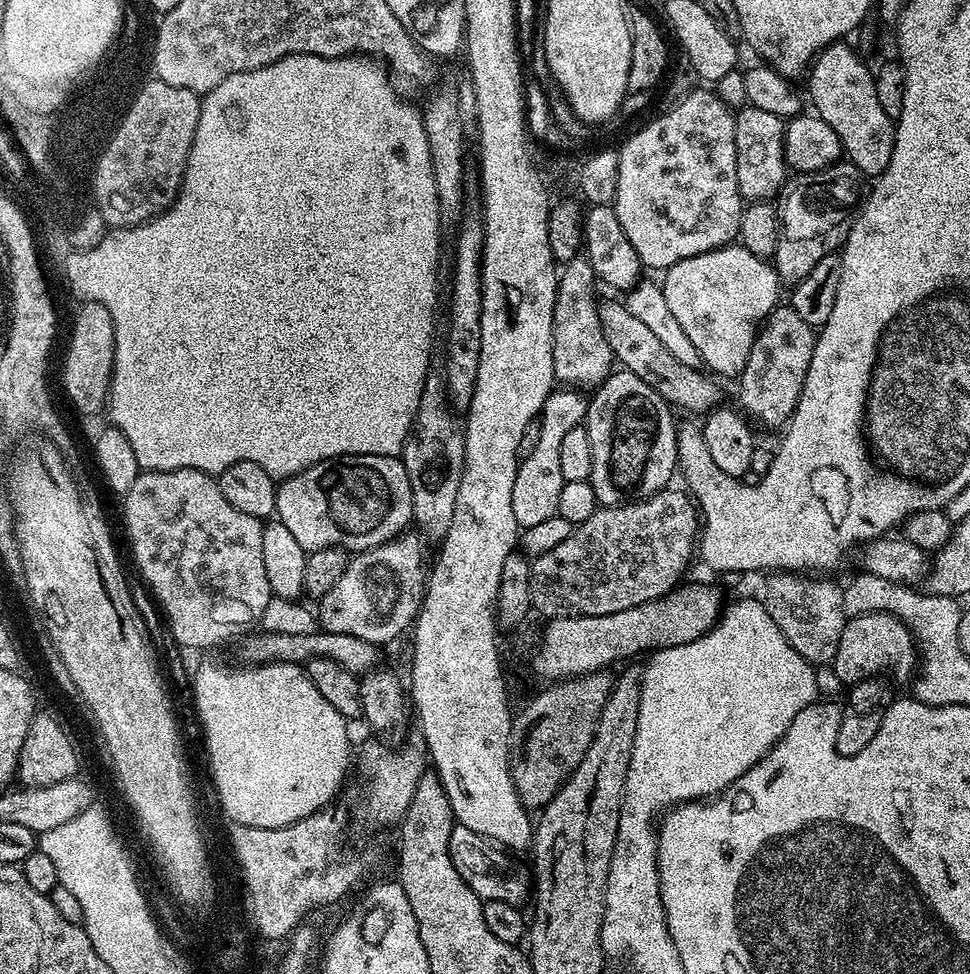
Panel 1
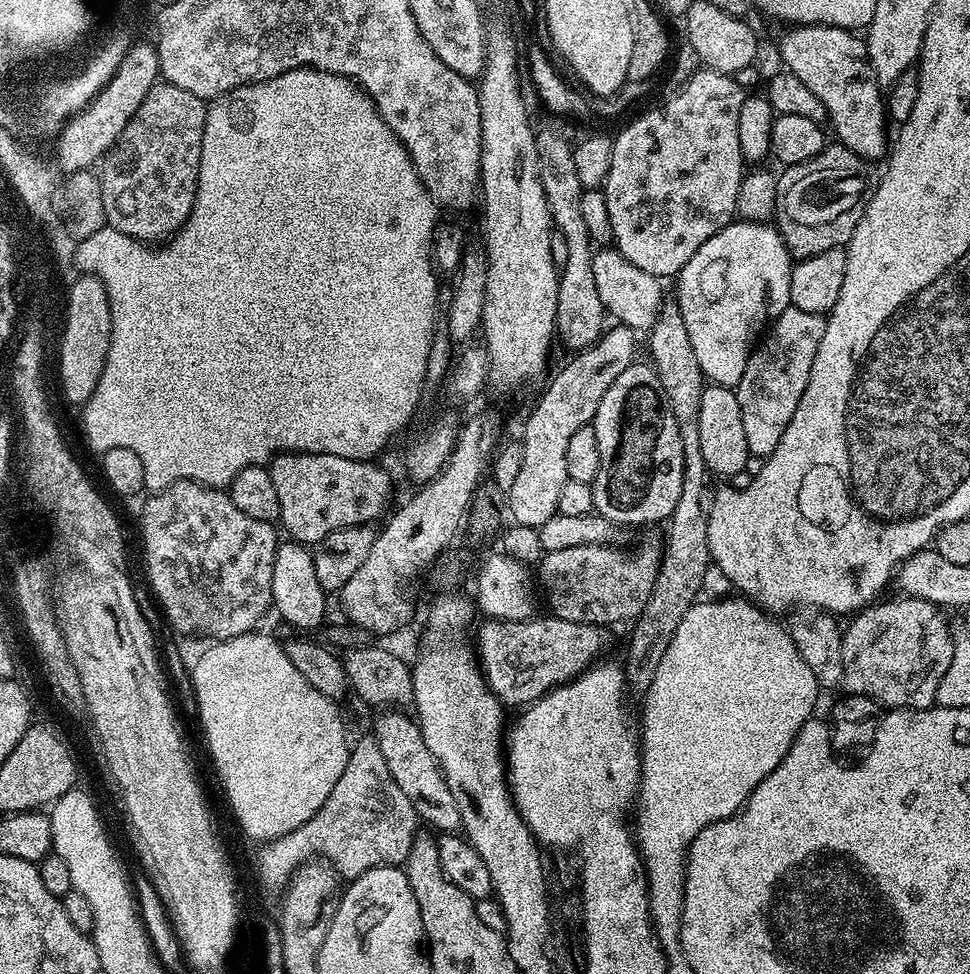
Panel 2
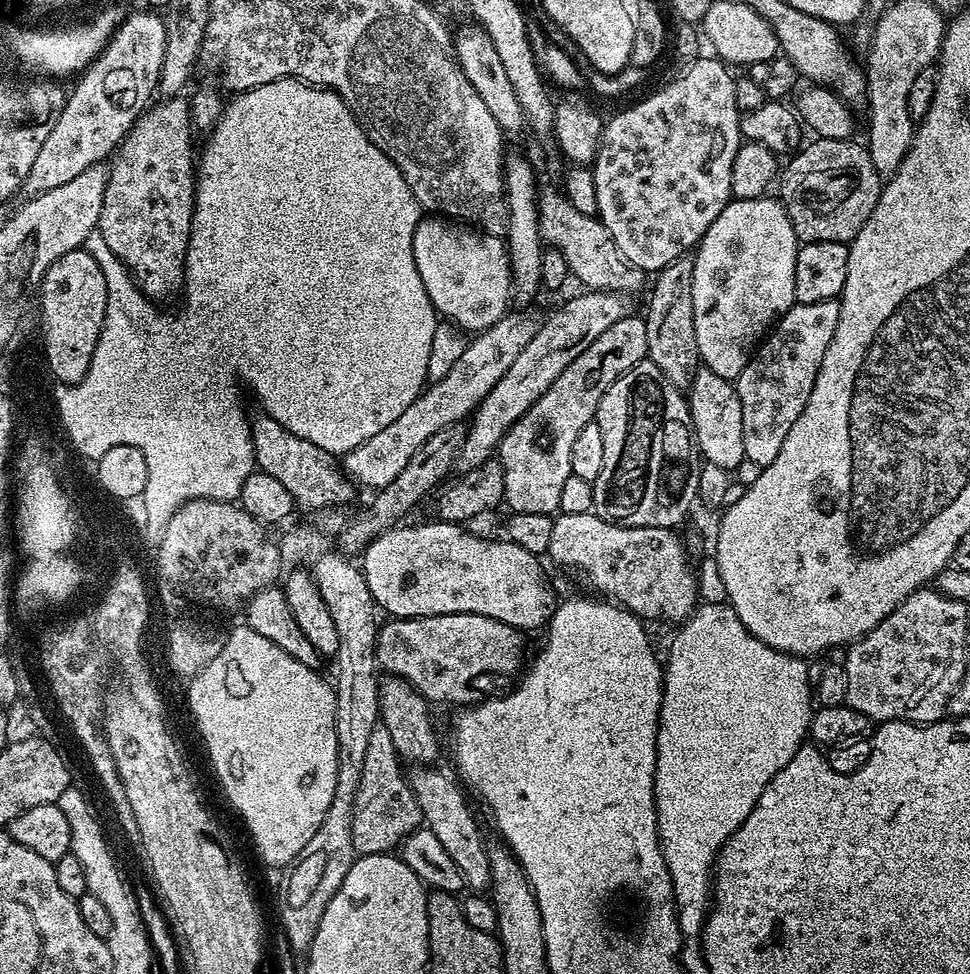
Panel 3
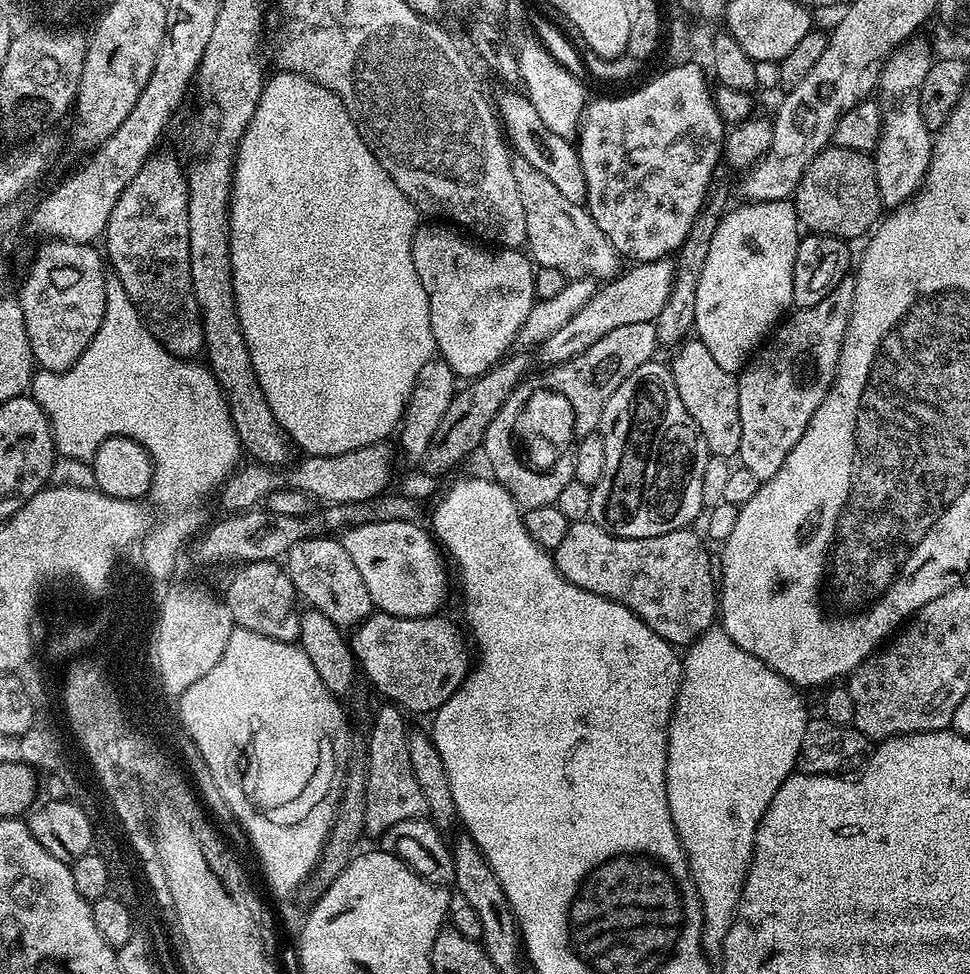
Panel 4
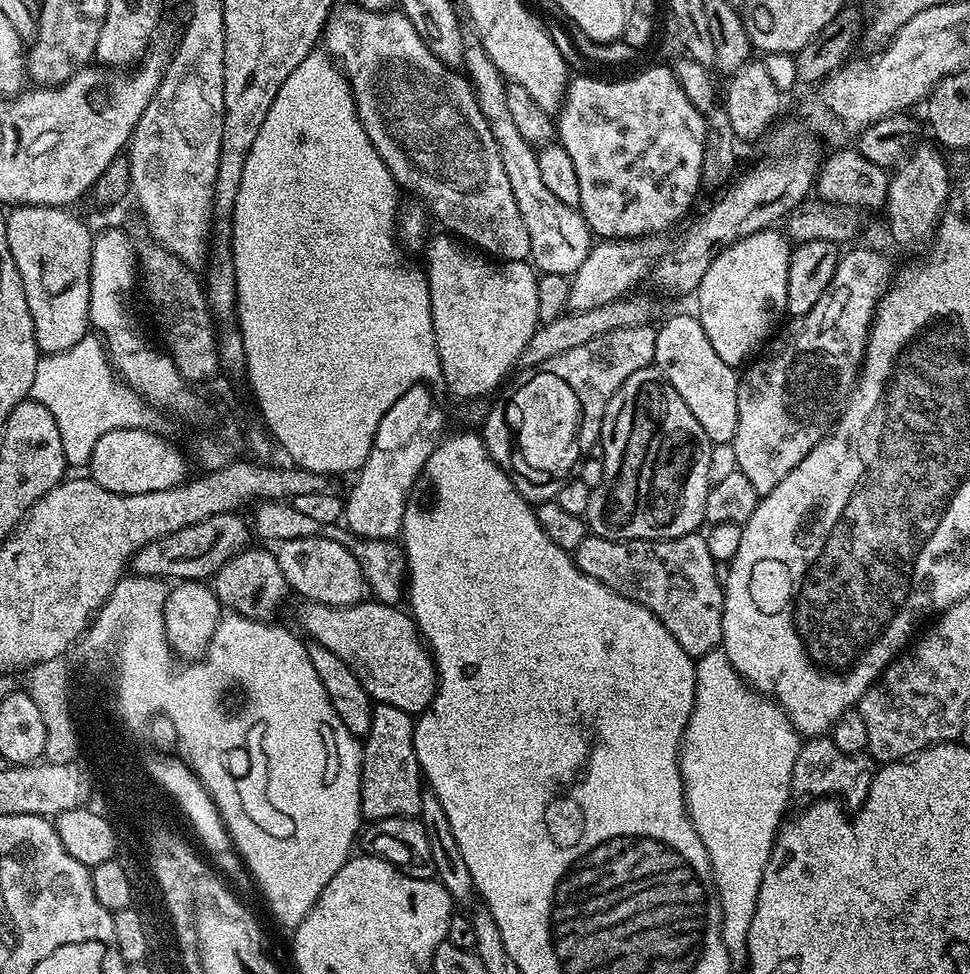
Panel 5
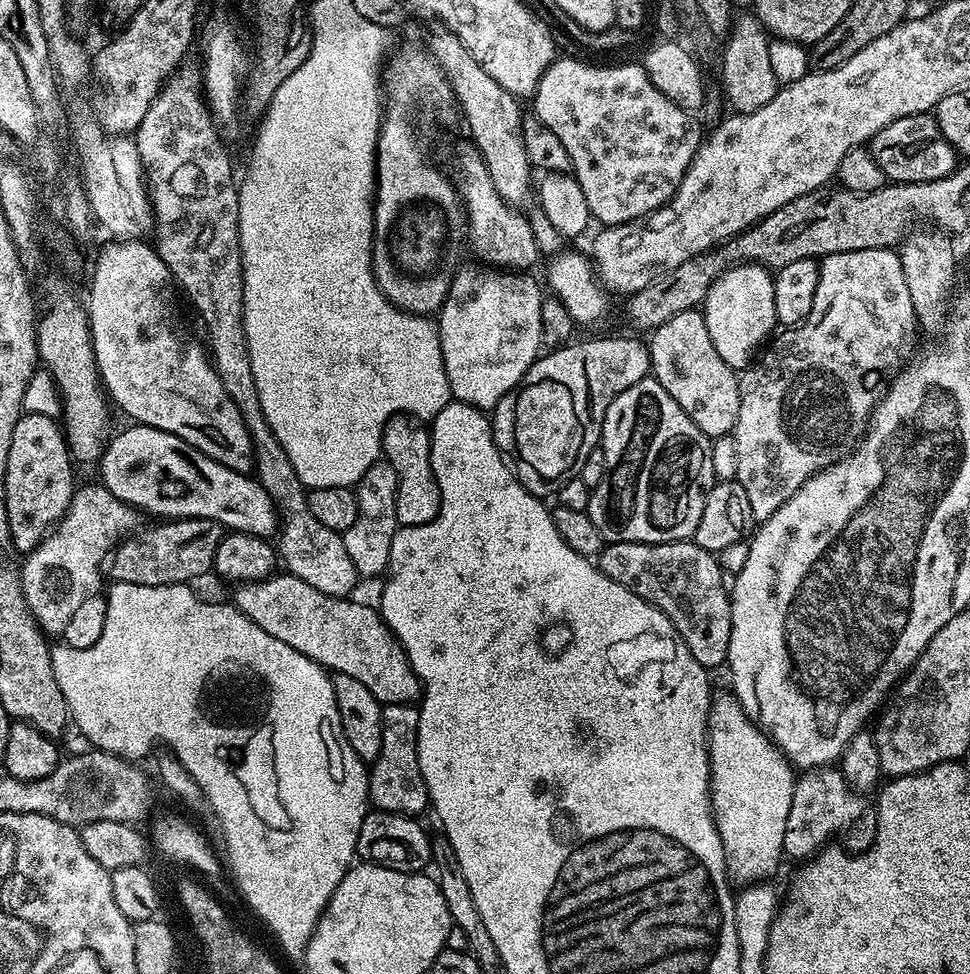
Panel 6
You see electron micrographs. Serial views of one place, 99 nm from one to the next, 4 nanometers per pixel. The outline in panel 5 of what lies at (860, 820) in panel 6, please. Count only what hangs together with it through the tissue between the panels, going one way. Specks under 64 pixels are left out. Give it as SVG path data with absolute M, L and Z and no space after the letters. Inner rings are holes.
M818 736L801 743L798 758L794 758L792 790L797 797L839 798L849 809L856 810L868 797L873 775L874 761L871 756L843 752L828 736Z

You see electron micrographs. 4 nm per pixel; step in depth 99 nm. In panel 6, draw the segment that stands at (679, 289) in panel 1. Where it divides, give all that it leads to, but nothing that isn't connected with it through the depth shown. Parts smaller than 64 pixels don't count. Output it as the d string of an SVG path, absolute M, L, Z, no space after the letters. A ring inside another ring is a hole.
M763 264L727 268L710 286L702 311L706 330L710 330L710 342L714 342L714 350L718 350L722 362L737 370L747 368L773 335L772 328L777 327L773 273Z

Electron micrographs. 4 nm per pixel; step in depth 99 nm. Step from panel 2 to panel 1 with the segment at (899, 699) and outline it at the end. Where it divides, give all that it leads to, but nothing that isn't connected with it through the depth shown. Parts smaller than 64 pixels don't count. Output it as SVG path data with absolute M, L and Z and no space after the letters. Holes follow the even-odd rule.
M883 610L862 612L845 619L842 638L834 654L830 671L844 684L859 685L861 680L872 680L879 672L889 672L896 680L913 679L918 668L918 645L912 629L894 614Z

